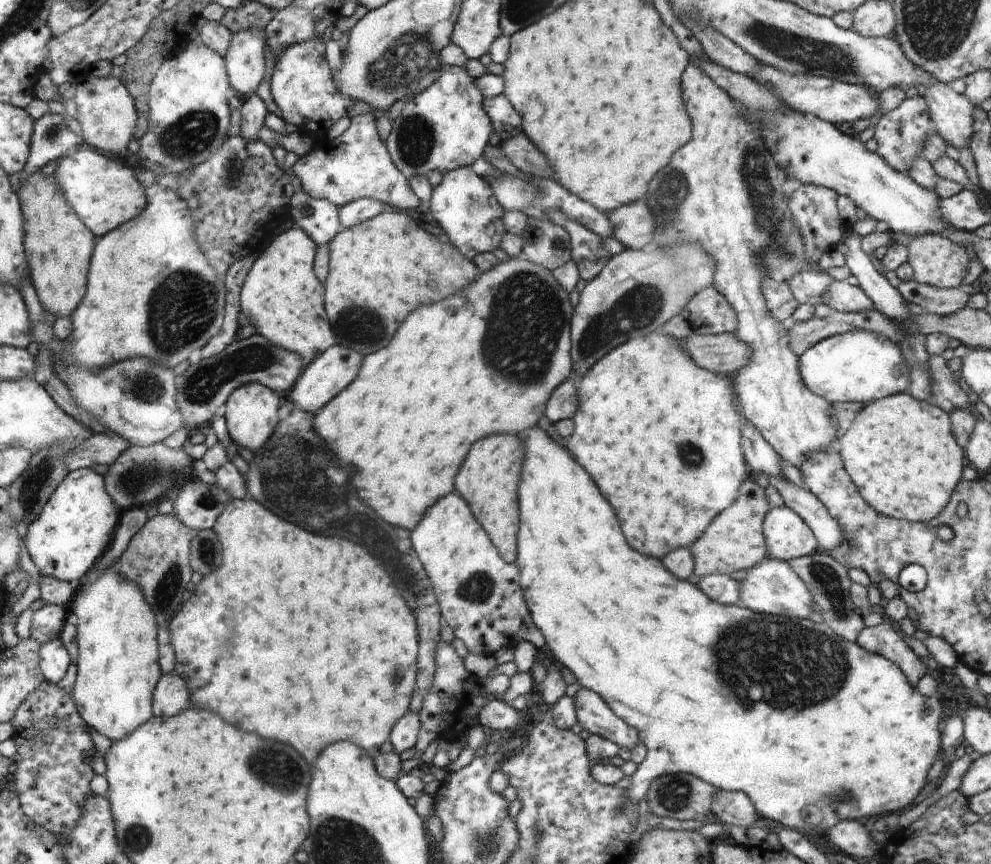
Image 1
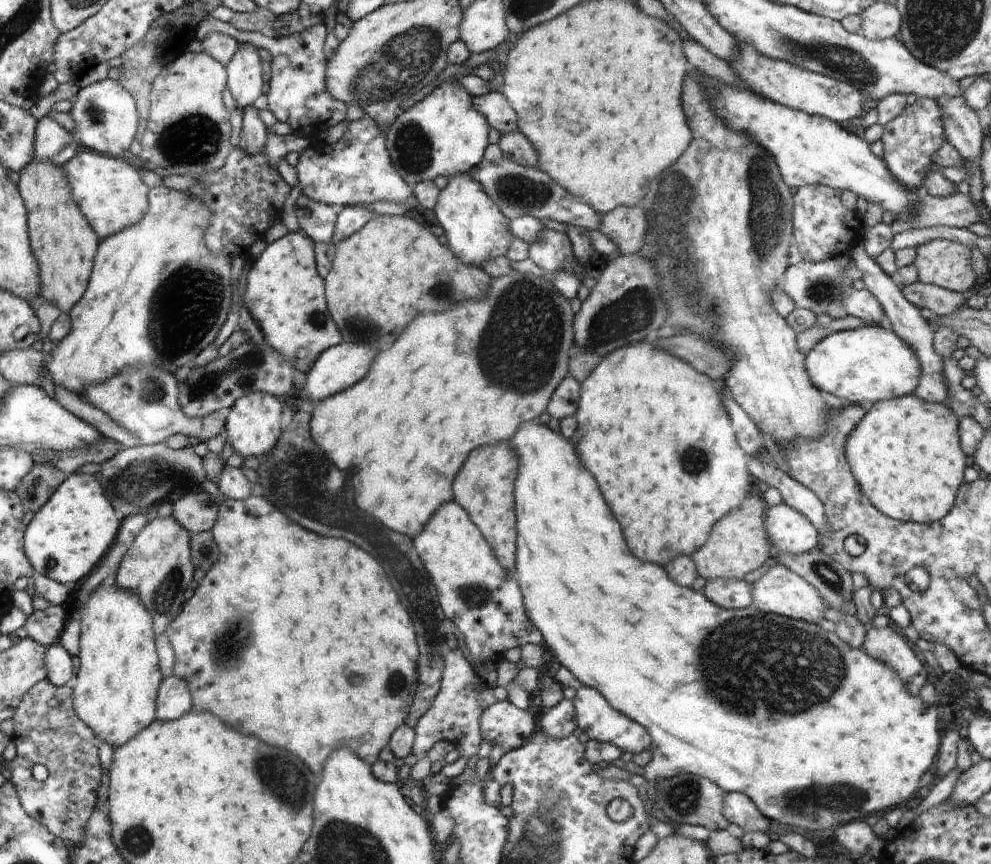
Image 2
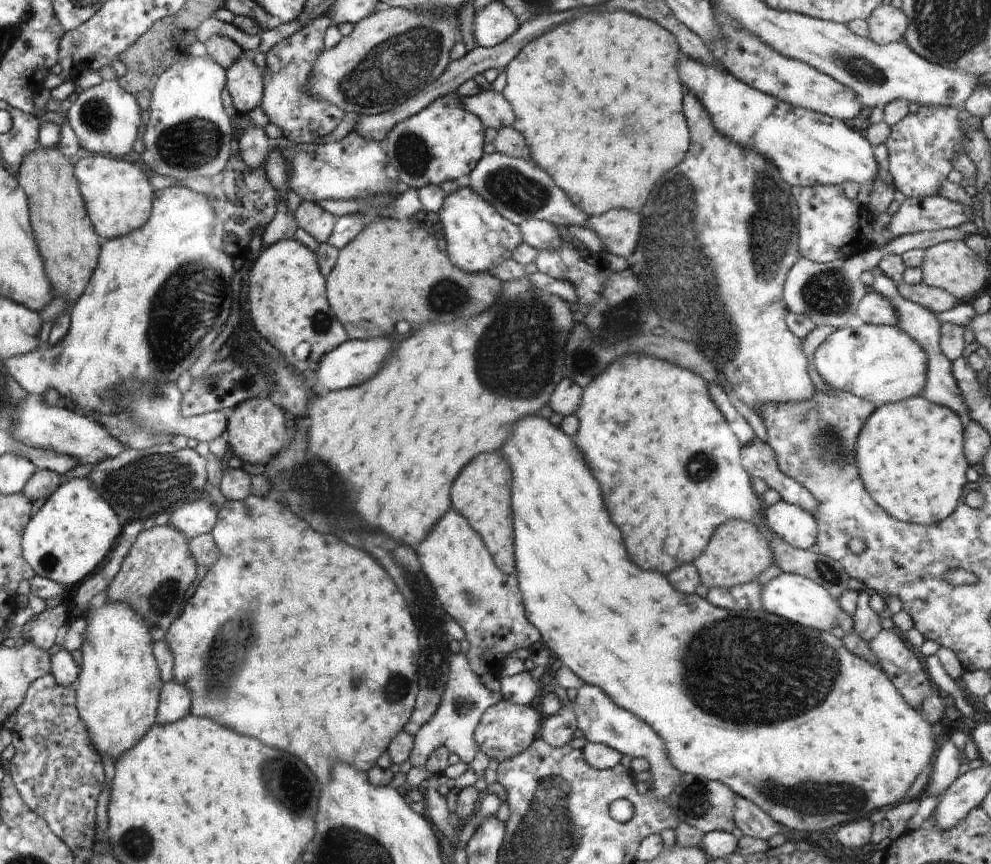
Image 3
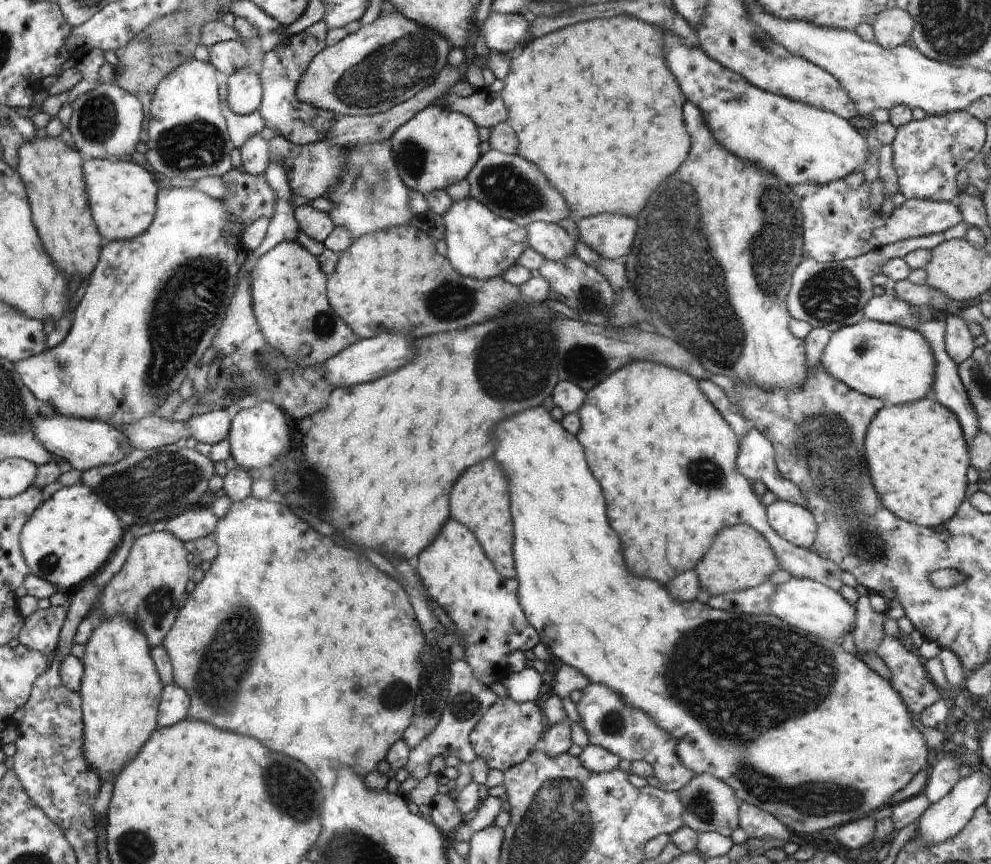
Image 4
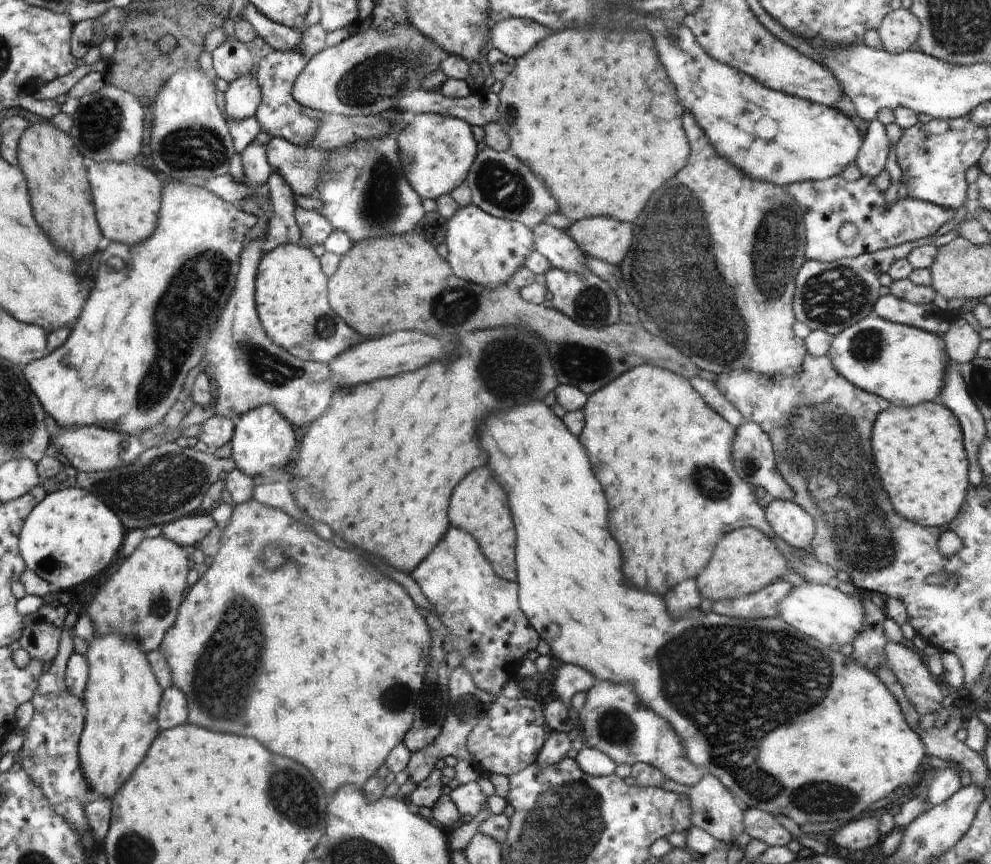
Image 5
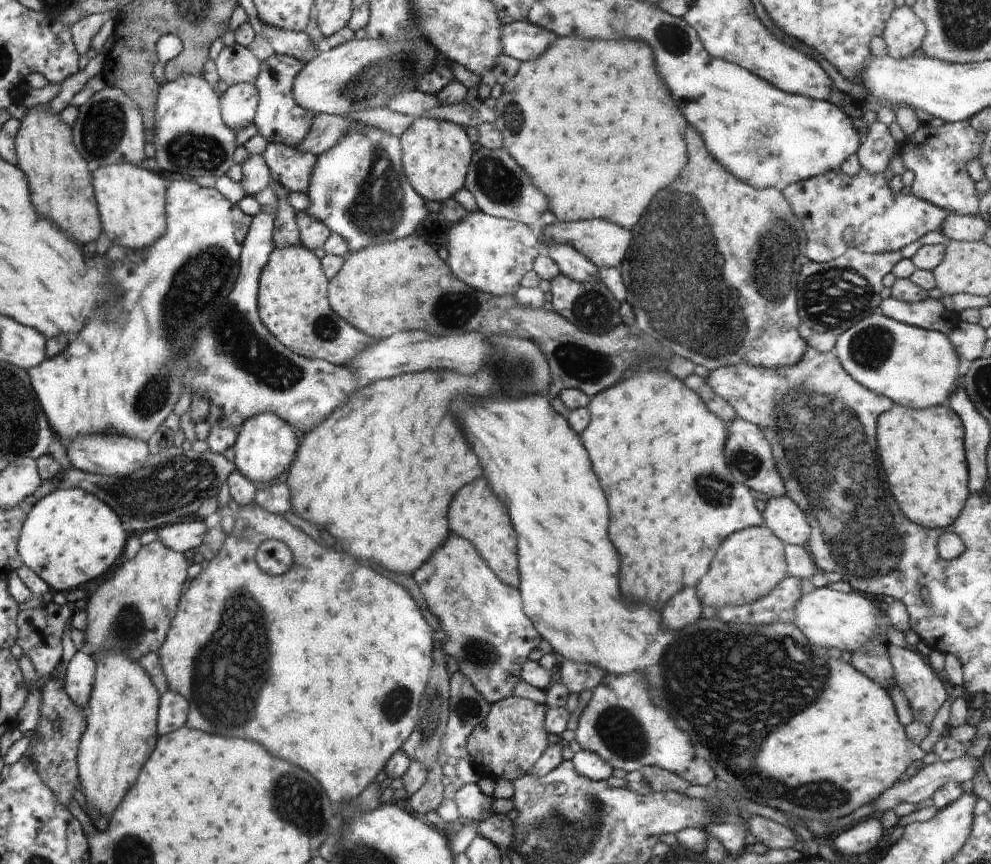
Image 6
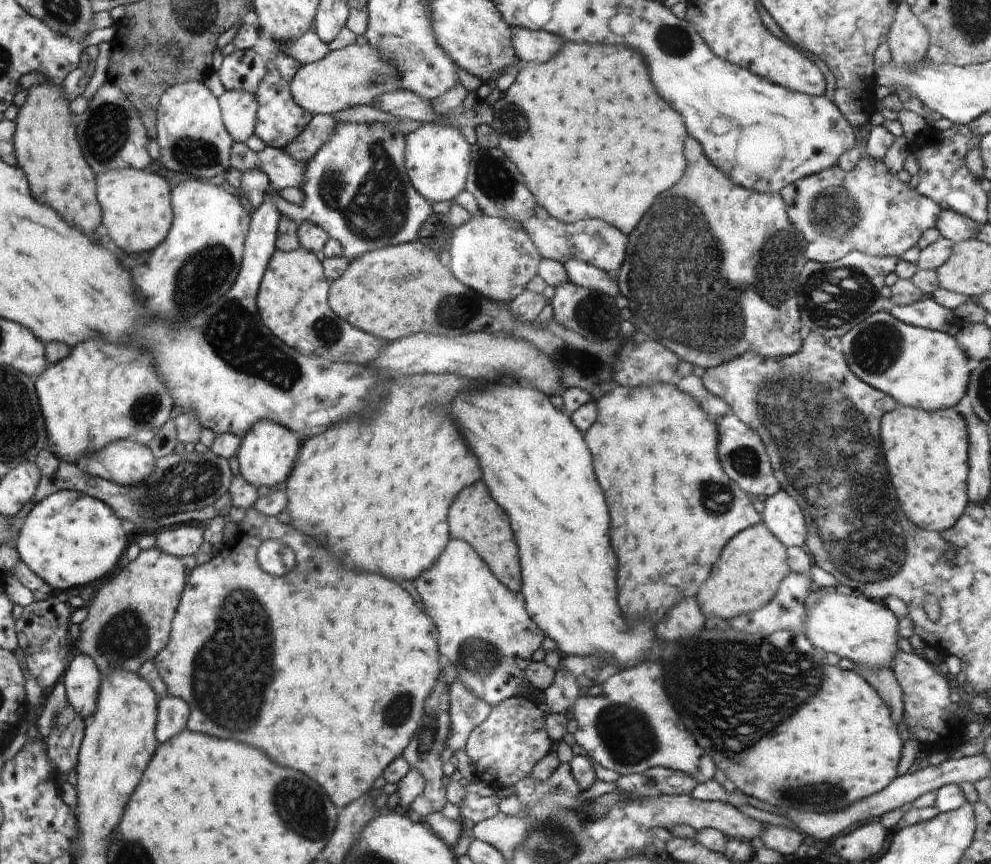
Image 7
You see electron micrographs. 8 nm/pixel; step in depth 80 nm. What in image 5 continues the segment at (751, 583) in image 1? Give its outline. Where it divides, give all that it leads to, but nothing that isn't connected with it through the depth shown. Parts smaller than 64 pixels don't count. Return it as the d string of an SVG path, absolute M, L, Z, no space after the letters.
M807 582L803 586L794 587L779 607L778 618L782 618L792 628L826 646L836 644L842 647L844 644L852 644L864 626L865 610L860 598L828 585Z

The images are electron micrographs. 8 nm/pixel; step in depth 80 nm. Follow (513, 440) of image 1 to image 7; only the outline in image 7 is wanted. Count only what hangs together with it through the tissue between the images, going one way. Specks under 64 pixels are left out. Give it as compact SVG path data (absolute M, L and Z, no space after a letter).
M482 480L472 484L468 490L462 490L456 502L452 502L448 514L448 526L450 526L451 539L469 544L506 588L515 593L521 592L523 580L519 550L509 523L509 516L505 509L490 498L488 488L484 486Z

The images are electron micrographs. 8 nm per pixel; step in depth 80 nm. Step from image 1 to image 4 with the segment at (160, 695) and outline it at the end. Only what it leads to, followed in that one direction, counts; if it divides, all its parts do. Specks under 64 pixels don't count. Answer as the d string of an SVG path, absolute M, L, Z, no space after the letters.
M173 682L164 687L163 702L158 712L158 726L169 727L188 718L190 697L188 693Z

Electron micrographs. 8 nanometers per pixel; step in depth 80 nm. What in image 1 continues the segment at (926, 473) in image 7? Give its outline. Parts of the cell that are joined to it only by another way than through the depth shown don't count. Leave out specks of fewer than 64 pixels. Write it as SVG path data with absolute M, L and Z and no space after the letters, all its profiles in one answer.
M908 393L867 403L838 441L844 468L860 496L876 512L895 519L924 523L936 518L966 468L965 452L954 436L950 415Z

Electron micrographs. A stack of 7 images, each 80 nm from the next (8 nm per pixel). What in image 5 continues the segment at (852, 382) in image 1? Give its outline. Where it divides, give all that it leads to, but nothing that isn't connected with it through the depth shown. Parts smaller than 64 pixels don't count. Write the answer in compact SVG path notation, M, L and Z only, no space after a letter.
M874 312L834 335L827 355L854 386L899 407L938 401L950 362L940 335L883 319Z

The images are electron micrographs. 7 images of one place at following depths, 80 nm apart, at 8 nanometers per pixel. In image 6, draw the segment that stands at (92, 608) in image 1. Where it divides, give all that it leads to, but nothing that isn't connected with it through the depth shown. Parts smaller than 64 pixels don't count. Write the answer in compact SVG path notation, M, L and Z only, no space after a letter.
M101 653L92 658L95 659L95 681L86 714L87 727L77 754L79 788L88 806L110 820L154 750L158 700L161 698L140 662L129 659L126 654Z

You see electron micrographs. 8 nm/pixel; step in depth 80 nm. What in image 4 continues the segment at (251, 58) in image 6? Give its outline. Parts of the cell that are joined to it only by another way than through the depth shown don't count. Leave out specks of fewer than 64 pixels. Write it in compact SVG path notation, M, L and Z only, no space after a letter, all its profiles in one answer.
M220 41L209 48L211 65L225 77L251 61L250 49L240 41Z

